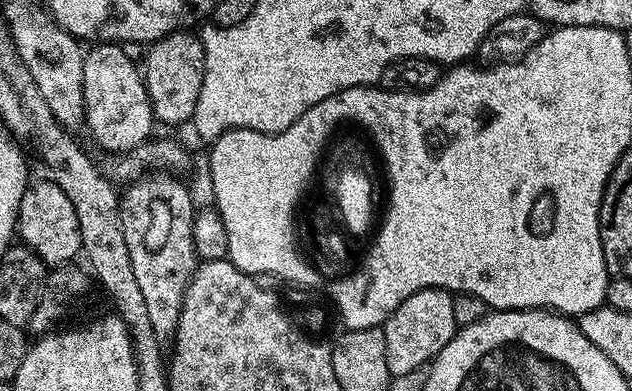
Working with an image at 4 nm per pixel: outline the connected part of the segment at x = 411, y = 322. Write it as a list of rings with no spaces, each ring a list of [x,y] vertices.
[[[427,287],[402,301],[394,313],[382,324],[384,336],[386,337],[386,365],[390,365],[390,373],[401,375],[410,373],[419,367],[428,367],[432,360],[436,358],[438,352],[446,349],[446,345],[456,336],[458,326],[454,319],[453,292],[444,290],[443,287]]]

